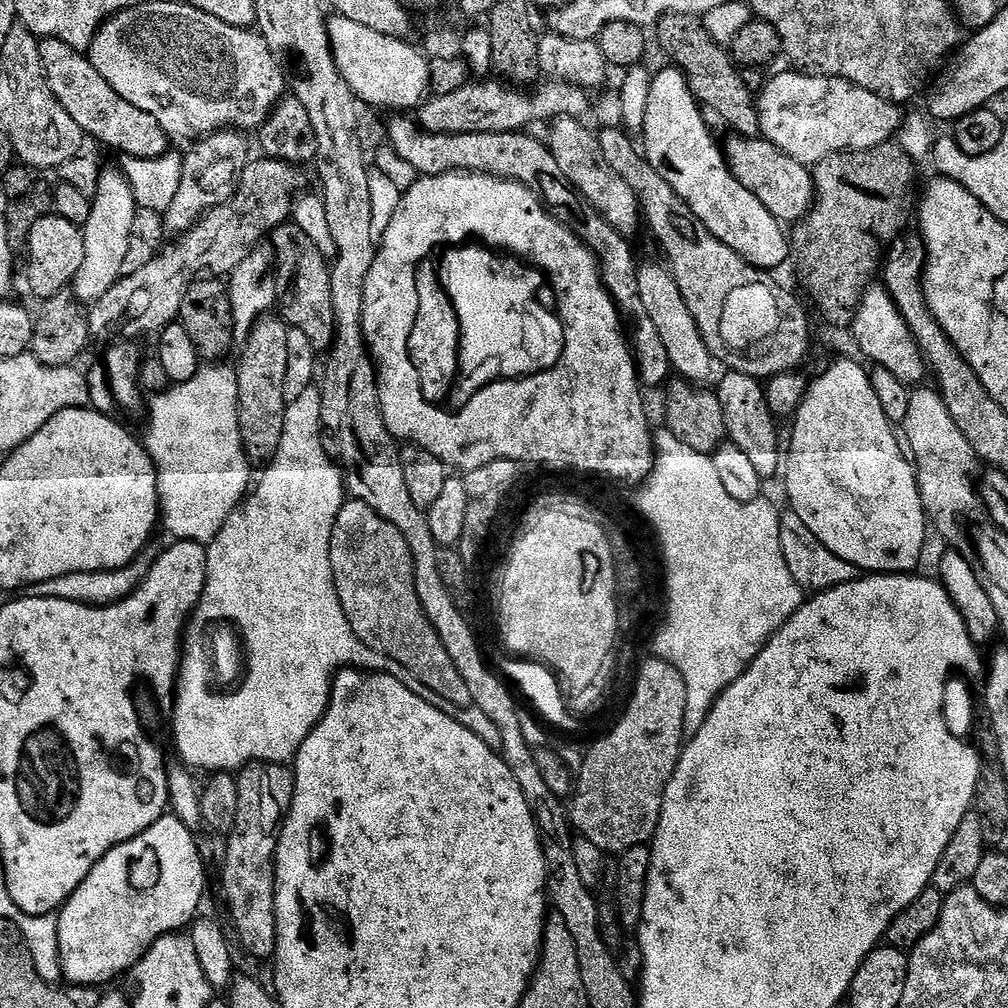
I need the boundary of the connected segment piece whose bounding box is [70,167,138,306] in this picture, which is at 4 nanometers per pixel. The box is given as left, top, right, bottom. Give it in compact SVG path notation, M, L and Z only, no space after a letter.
M105 167L100 174L98 190L92 197L92 209L90 218L82 226L84 234L84 253L82 254L82 266L78 266L76 277L71 282L70 288L77 300L91 306L106 294L120 281L122 276L122 258L126 255L136 224L136 212L138 205L132 187L124 179L123 171Z

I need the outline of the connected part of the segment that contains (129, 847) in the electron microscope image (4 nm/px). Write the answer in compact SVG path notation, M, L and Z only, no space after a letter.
M165 814L160 817L158 822L154 822L154 826L150 826L142 834L138 834L130 842L119 844L114 850L110 850L103 856L101 860L94 866L94 870L90 870L90 874L82 882L82 886L78 886L78 890L74 890L74 894L64 903L63 908L59 909L58 919L58 946L60 947L60 970L65 981L69 980L72 984L108 984L115 976L120 976L124 971L135 969L140 959L148 953L153 942L159 936L179 933L181 930L187 929L191 925L196 912L200 908L200 899L204 896L204 860L200 857L200 848L196 845L193 829L188 828L177 816Z

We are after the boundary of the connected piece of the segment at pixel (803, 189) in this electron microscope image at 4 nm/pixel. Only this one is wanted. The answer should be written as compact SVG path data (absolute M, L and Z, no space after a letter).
M735 134L729 135L729 137L728 141L725 143L723 141L722 153L734 178L738 182L742 182L742 186L746 186L746 190L750 190L750 194L754 194L758 198L758 202L762 202L762 206L766 206L766 210L770 210L770 214L774 214L776 220L781 222L803 220L814 199L814 185L809 165L799 164L794 158L790 158L790 154L778 150L778 146L774 146L766 139Z

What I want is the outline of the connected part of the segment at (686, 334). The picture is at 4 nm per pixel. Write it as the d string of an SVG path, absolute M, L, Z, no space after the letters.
M641 263L637 267L637 297L640 304L646 306L646 314L658 329L658 338L662 338L662 346L666 346L666 354L672 363L673 373L681 380L697 386L703 385L704 379L711 374L714 367L712 355L698 330L698 322L694 322L694 314L690 314L682 298L682 290L678 290L678 282L672 277L671 268L660 264Z

